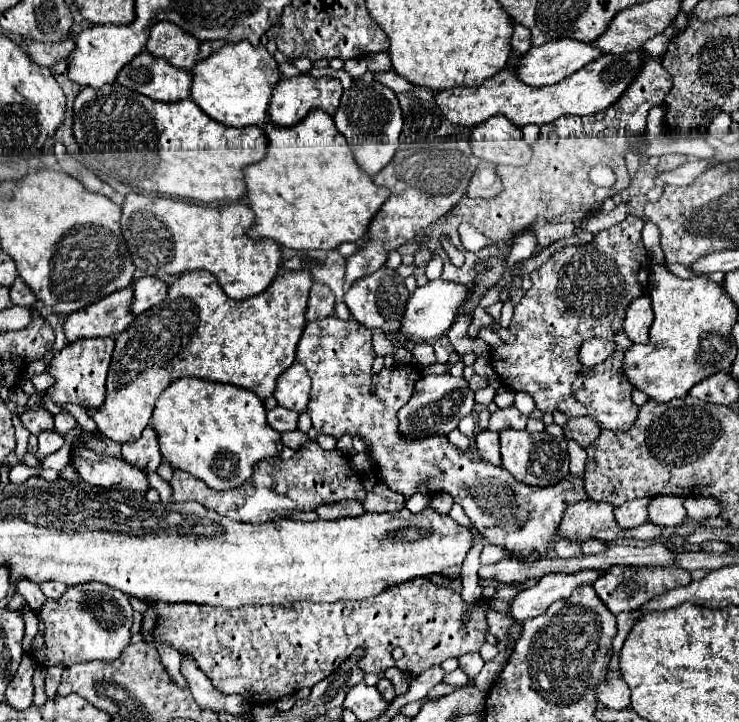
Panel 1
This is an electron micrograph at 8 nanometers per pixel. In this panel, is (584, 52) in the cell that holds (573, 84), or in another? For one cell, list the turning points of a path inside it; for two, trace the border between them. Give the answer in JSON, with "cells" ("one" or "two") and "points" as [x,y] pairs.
{"cells":"two","points":[[520,76],[524,83],[531,86],[553,85],[565,79],[568,75],[573,75],[582,67],[593,63],[605,54]]}

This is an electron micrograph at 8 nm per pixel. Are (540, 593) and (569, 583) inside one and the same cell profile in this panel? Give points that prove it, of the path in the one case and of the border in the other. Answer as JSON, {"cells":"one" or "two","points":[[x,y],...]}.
{"cells":"one","points":[[557,591]]}

